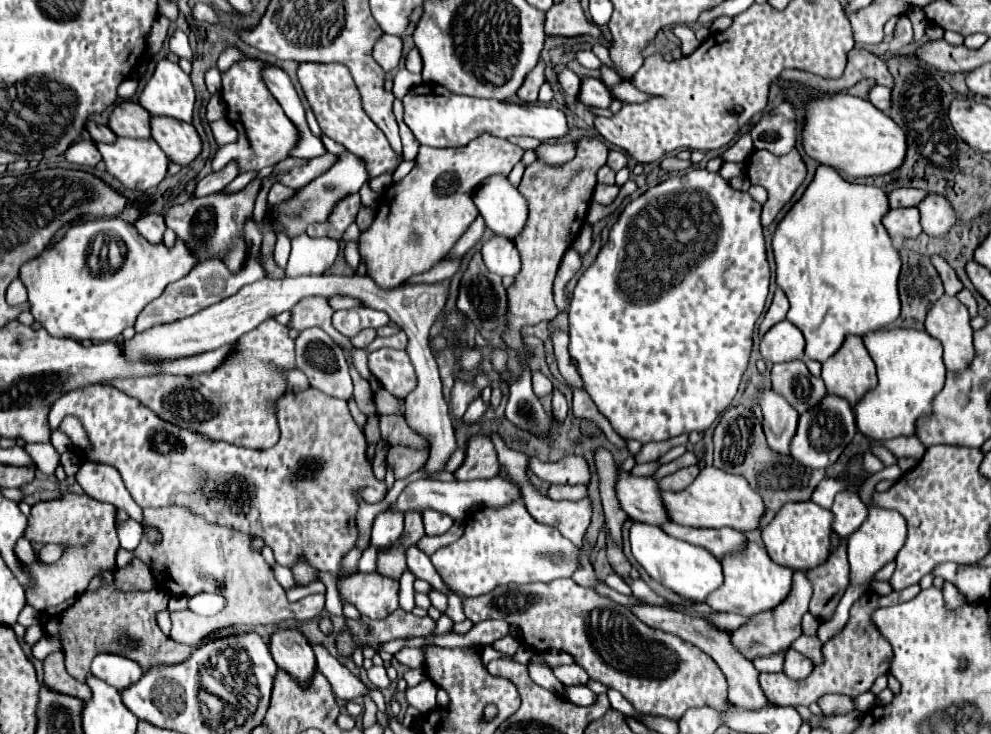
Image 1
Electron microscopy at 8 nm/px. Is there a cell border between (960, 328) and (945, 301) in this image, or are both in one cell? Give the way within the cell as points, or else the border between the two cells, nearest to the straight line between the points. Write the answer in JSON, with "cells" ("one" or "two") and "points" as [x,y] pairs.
{"cells":"one","points":[[950,316]]}

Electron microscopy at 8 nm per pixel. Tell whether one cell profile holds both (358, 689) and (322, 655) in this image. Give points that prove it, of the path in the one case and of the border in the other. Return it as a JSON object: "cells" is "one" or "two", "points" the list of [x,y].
{"cells":"one","points":[[339,674]]}

